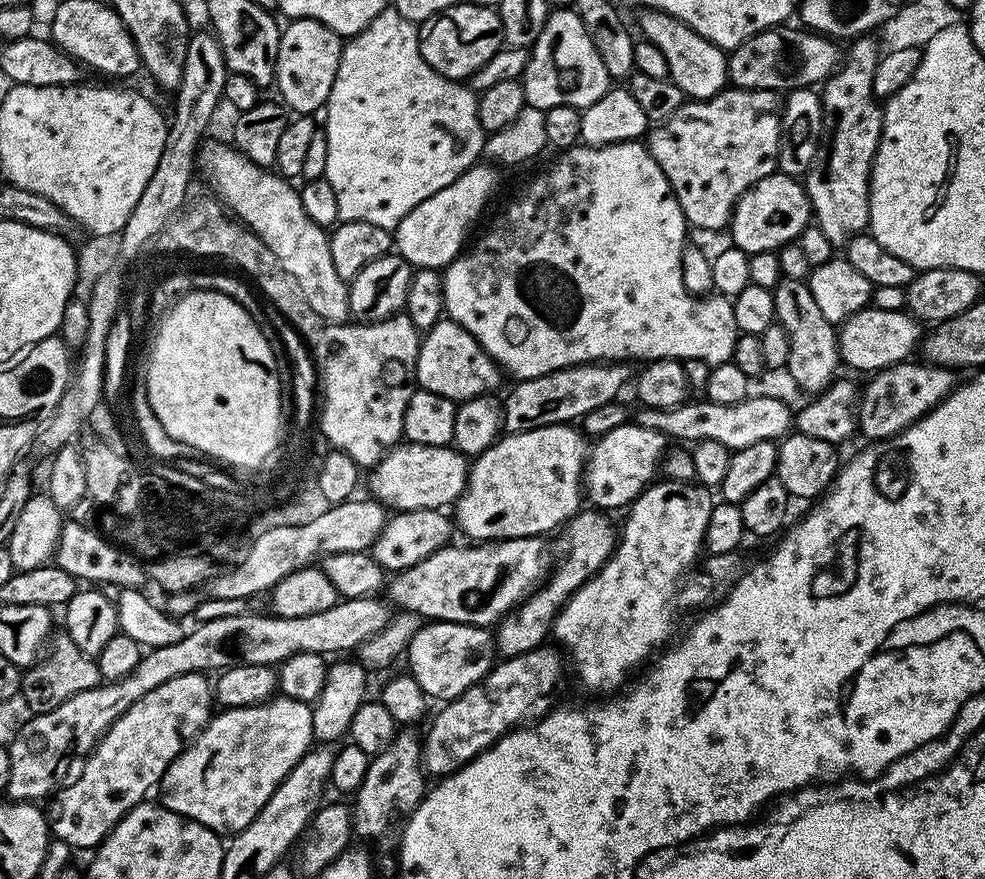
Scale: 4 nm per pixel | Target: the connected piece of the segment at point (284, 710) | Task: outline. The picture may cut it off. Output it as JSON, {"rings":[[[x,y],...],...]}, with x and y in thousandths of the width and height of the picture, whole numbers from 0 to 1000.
{"rings":[[[284,790],[262,803],[220,809],[211,825],[173,867],[160,893],[161,914],[177,926],[196,933],[220,949],[239,949],[257,935],[298,871],[318,850],[317,805]]]}

